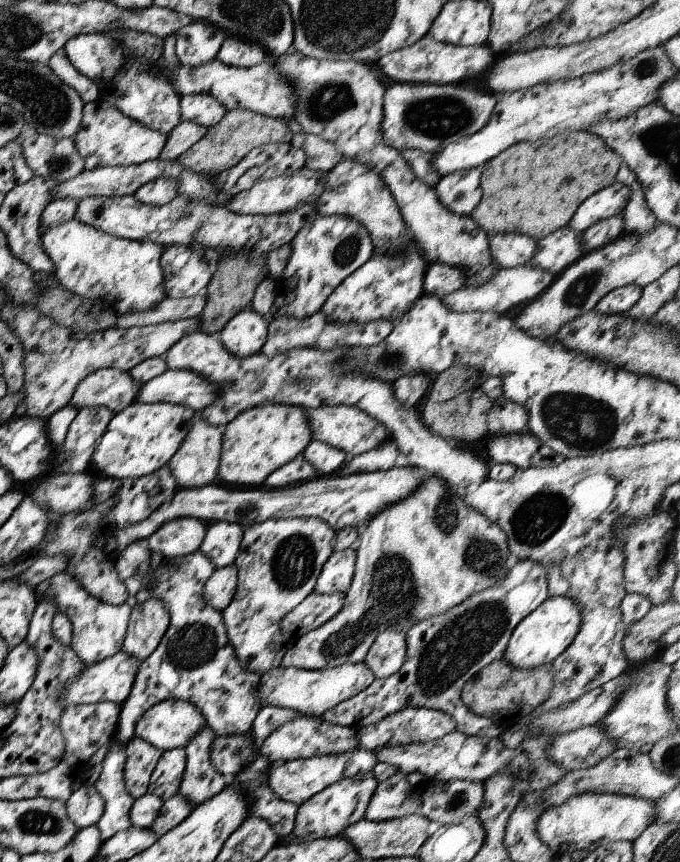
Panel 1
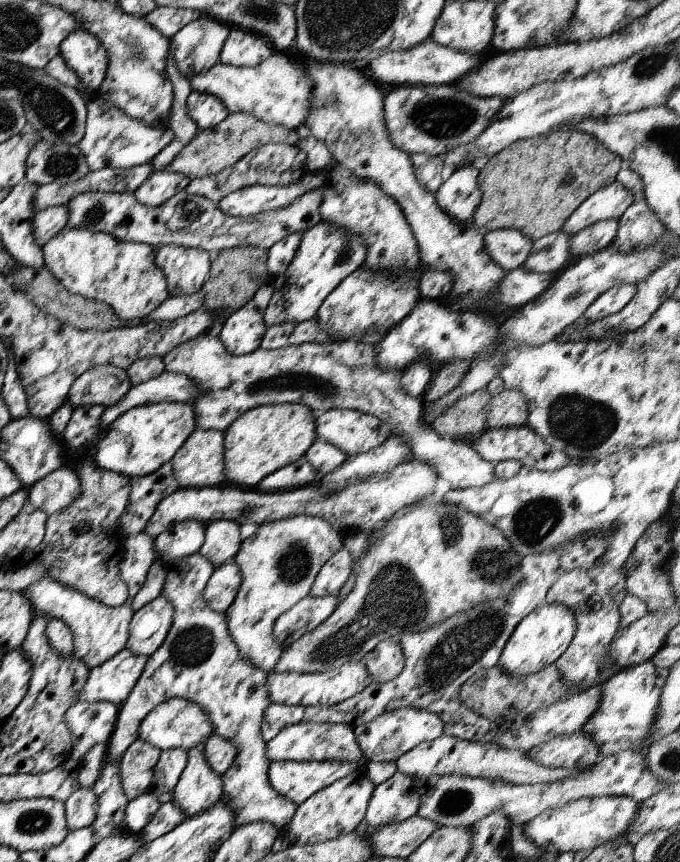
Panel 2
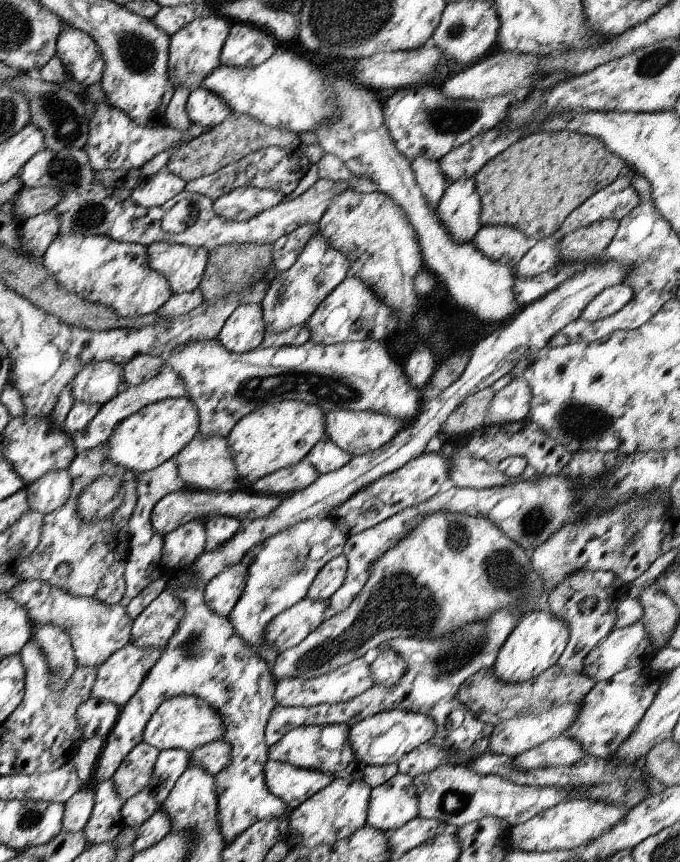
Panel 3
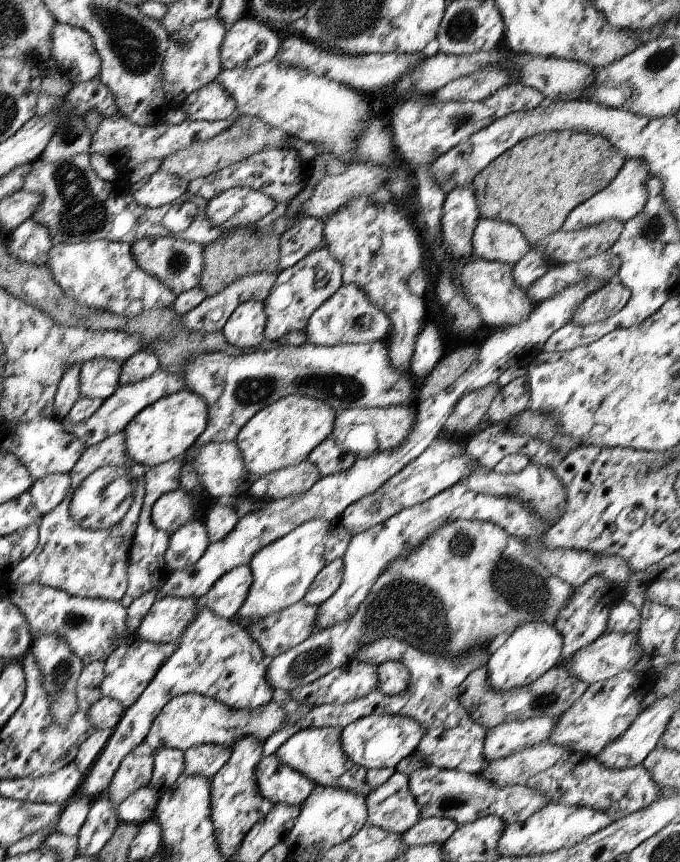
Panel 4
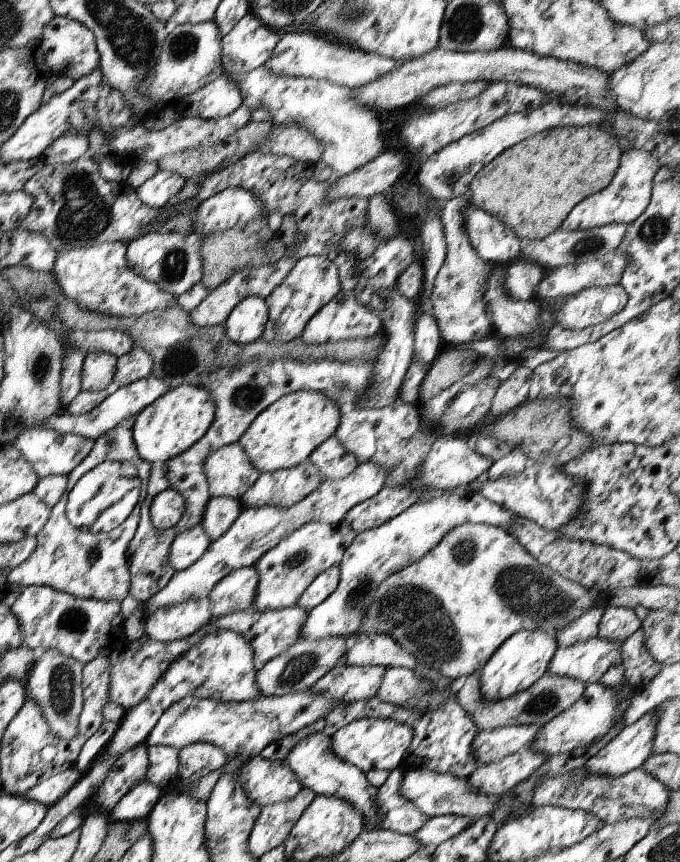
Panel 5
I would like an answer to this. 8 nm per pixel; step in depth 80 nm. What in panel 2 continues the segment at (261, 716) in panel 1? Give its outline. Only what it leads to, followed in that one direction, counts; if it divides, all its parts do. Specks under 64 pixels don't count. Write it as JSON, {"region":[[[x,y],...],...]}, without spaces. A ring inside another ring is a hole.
{"region":[[[609,531],[594,535],[589,533],[558,544],[554,549],[525,555],[518,566],[522,579],[506,597],[475,605],[442,623],[435,623],[427,630],[399,635],[404,665],[393,680],[386,683],[371,682],[360,693],[333,706],[300,707],[271,703],[263,713],[260,726],[262,739],[265,743],[269,742],[282,728],[297,723],[339,723],[353,728],[368,723],[385,711],[411,707],[436,714],[444,724],[442,735],[478,743],[493,742],[498,724],[471,712],[459,702],[460,686],[469,677],[476,676],[480,670],[497,664],[500,650],[517,623],[544,599],[547,591],[554,589],[553,584],[557,579],[571,575],[575,570],[599,567],[598,561],[605,554],[609,538]],[[453,714],[459,714],[461,718],[453,722]]]}

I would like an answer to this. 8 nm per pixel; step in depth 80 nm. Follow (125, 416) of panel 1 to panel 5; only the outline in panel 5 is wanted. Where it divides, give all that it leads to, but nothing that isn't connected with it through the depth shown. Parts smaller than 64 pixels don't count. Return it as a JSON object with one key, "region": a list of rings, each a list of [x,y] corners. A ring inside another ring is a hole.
{"region":[[[183,383],[165,391],[143,407],[131,425],[138,458],[146,460],[149,464],[162,464],[187,450],[205,434],[213,422],[215,405],[214,398],[202,389],[201,384]]]}

